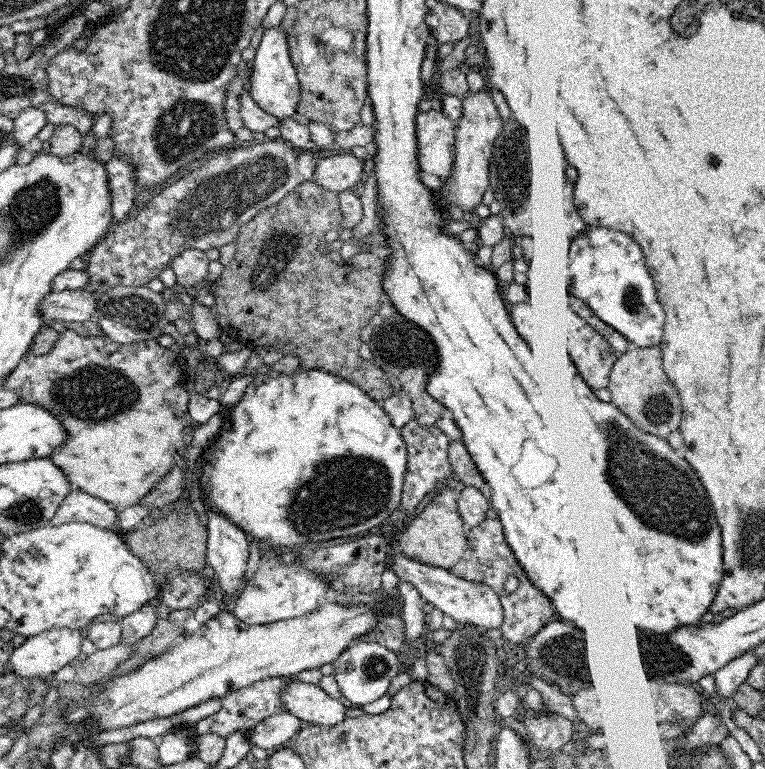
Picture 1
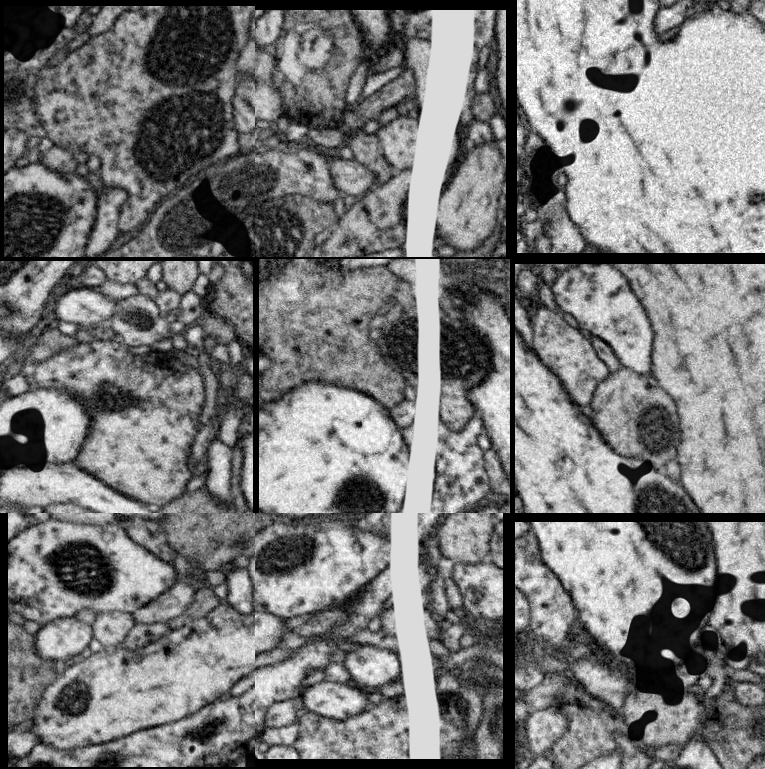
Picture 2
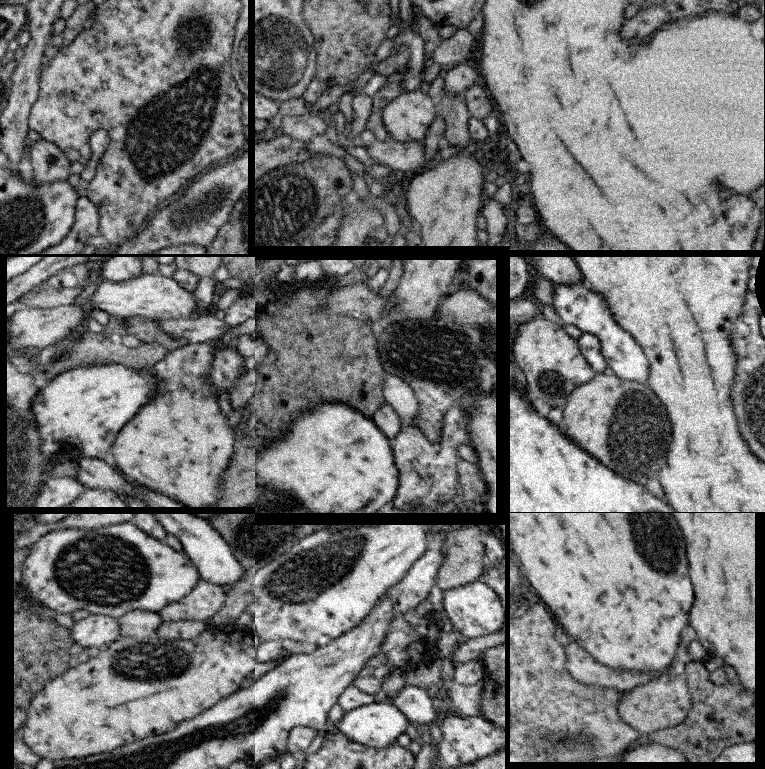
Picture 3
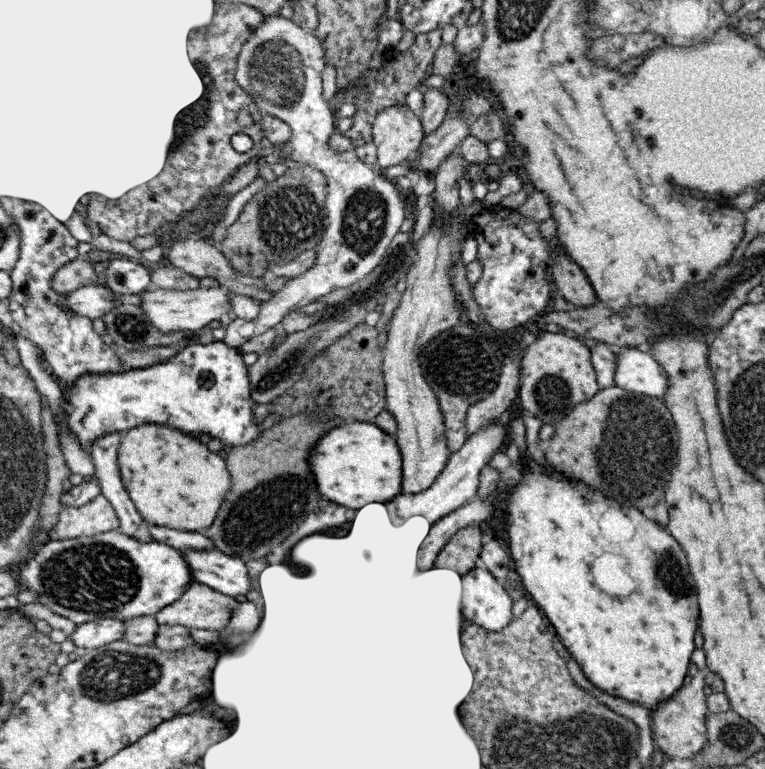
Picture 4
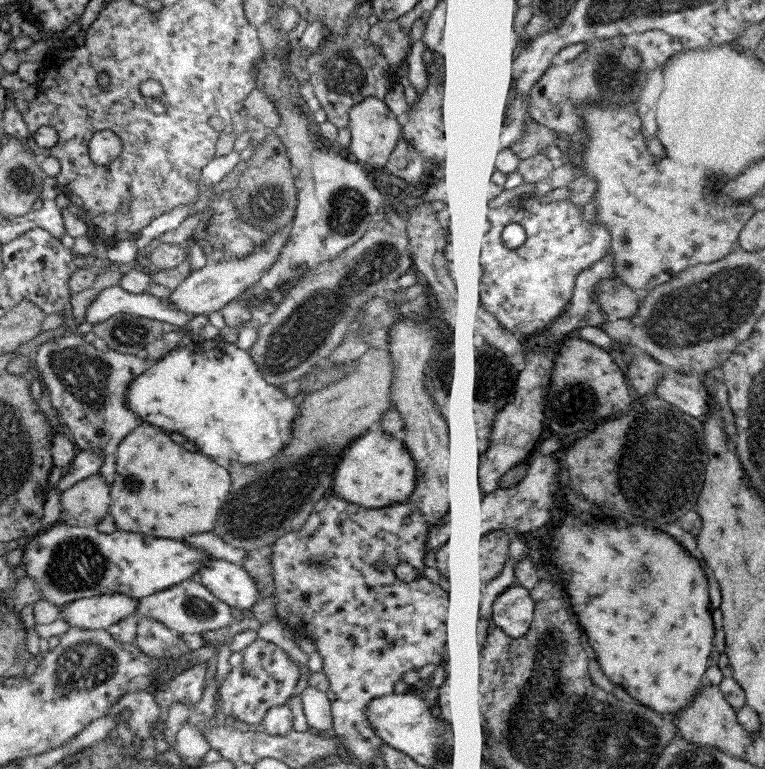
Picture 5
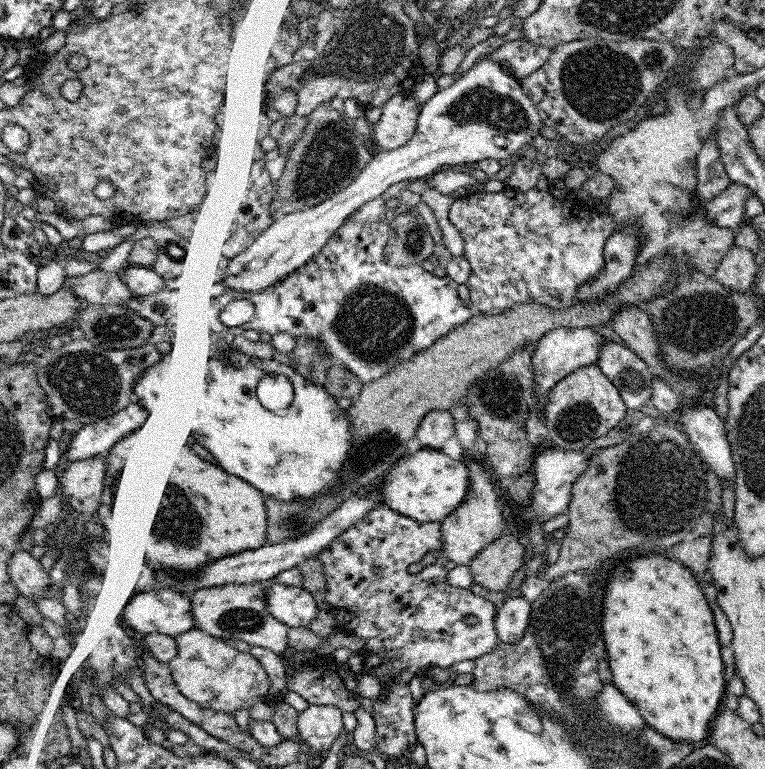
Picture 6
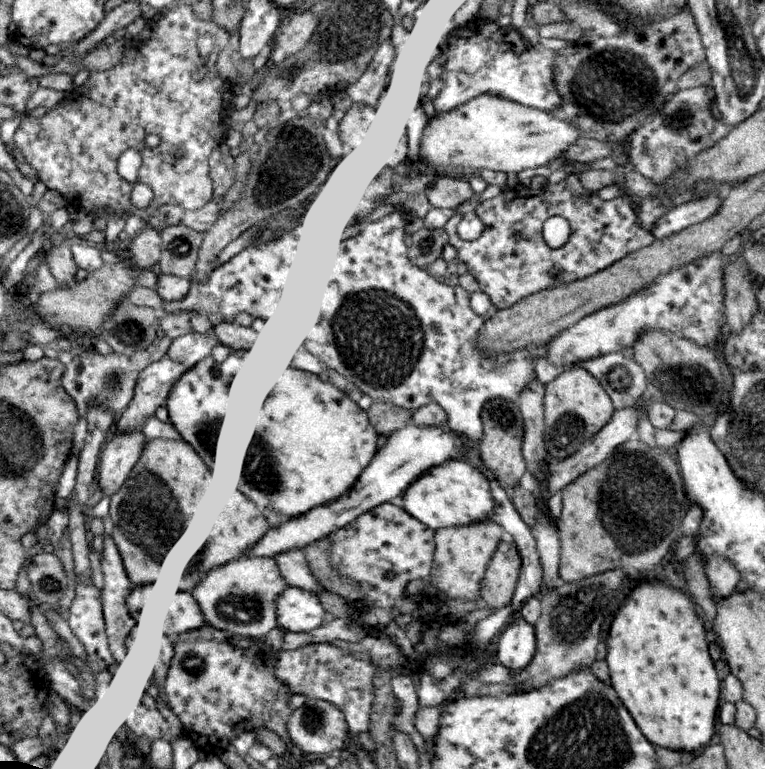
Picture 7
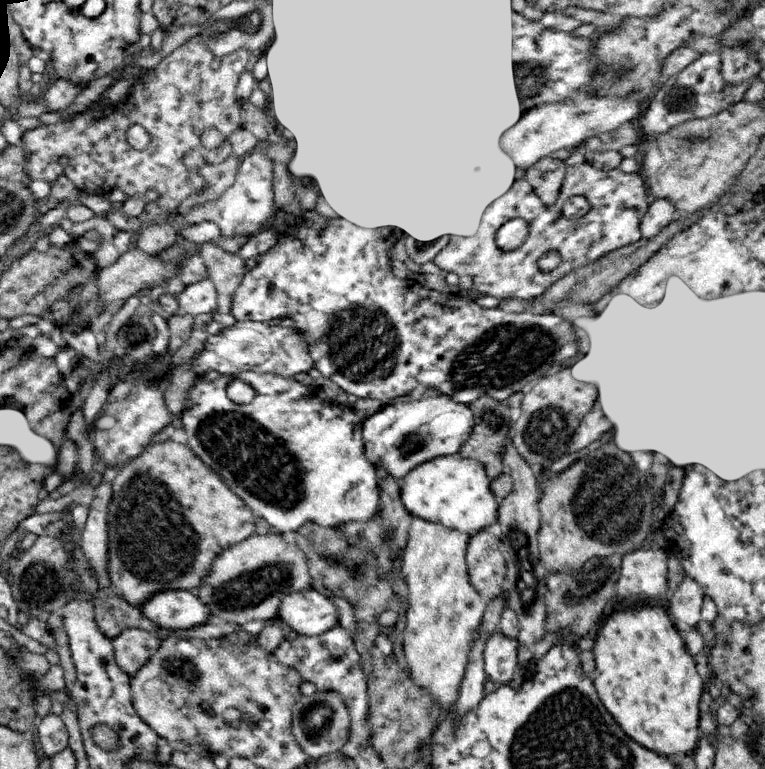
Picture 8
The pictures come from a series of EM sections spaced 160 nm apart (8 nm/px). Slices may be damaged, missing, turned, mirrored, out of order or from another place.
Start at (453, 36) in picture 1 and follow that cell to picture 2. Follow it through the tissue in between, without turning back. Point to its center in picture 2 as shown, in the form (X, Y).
(421, 57)

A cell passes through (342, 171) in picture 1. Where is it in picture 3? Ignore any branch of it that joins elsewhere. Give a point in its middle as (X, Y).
(403, 157)

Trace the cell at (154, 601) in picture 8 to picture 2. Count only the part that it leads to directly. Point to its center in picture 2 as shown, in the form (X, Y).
(61, 640)

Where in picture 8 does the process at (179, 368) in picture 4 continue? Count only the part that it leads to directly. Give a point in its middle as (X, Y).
(295, 454)

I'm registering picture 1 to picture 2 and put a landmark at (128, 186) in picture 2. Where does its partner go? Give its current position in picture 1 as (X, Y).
(122, 183)

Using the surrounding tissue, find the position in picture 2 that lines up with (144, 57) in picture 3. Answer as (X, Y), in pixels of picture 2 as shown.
(144, 65)

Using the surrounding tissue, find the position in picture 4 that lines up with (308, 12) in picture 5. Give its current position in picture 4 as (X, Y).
(329, 21)

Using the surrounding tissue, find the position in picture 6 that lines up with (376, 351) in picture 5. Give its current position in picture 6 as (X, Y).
(397, 353)

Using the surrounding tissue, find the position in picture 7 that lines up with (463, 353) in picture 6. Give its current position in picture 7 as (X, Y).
(465, 361)

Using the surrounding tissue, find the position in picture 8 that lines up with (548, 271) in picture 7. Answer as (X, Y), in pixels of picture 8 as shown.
(546, 265)

